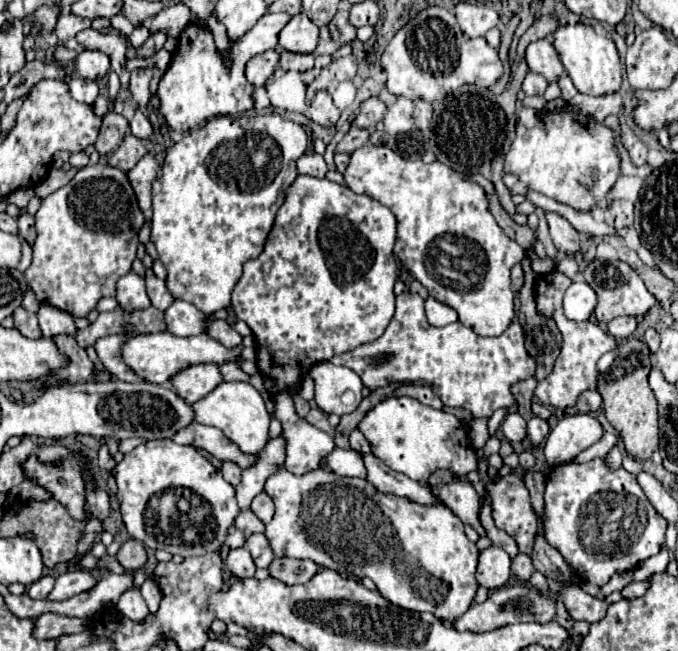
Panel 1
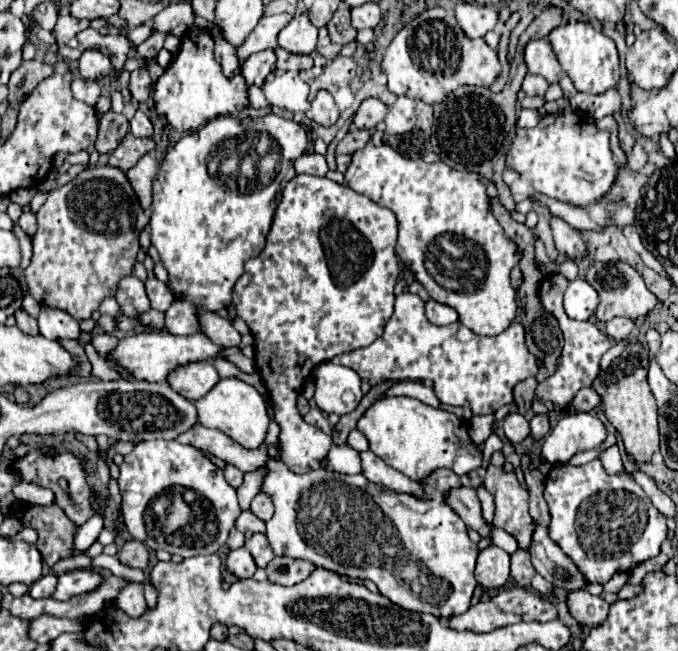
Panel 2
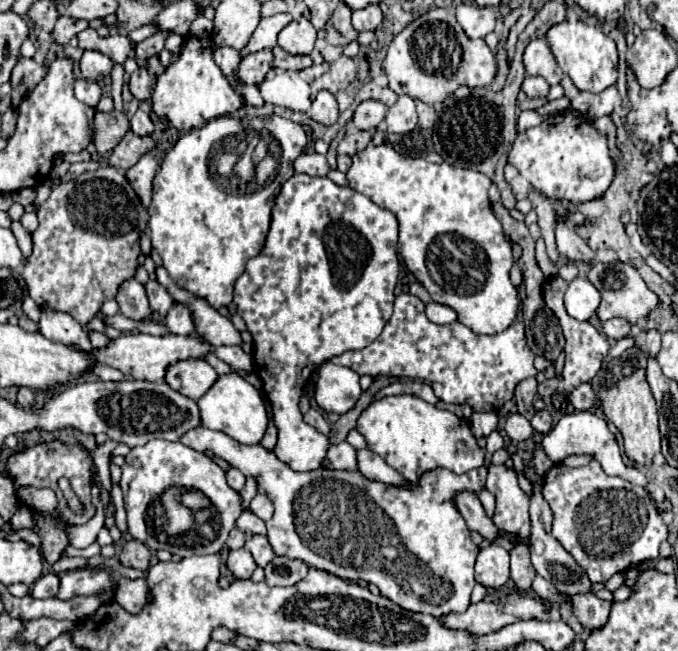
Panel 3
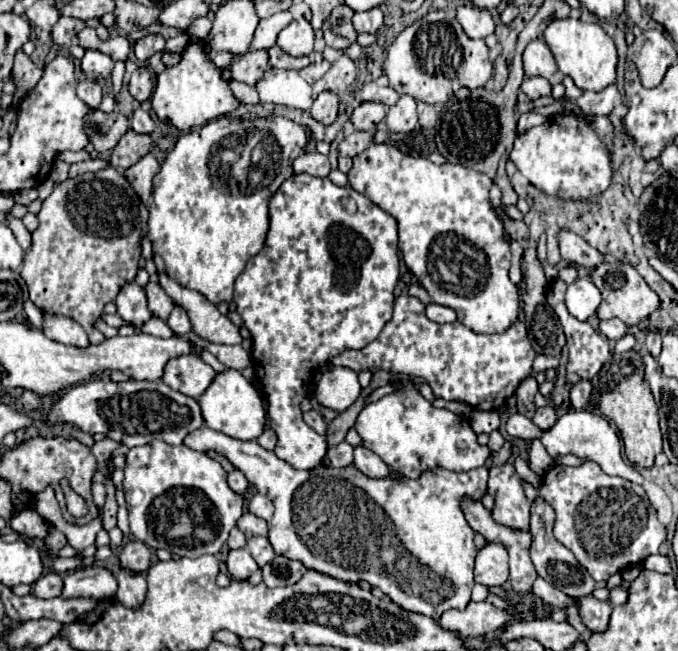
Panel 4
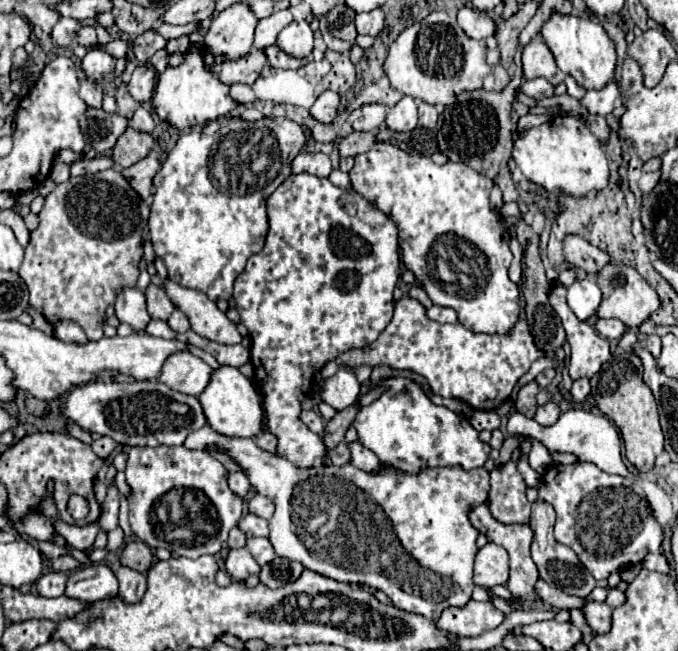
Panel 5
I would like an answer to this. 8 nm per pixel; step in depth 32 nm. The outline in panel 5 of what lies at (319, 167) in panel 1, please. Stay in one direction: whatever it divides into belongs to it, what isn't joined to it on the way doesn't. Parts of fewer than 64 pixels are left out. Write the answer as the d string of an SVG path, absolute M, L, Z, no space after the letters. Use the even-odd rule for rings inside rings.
M300 152L292 162L292 174L308 172L318 178L328 178L332 172L330 158L322 152Z

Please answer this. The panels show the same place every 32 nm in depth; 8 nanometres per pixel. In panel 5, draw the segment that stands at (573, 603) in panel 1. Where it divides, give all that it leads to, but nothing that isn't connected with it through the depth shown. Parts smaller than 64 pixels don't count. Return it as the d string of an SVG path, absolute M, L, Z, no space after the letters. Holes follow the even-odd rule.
M586 602L584 616L596 634L604 634L612 626L612 608L604 602Z

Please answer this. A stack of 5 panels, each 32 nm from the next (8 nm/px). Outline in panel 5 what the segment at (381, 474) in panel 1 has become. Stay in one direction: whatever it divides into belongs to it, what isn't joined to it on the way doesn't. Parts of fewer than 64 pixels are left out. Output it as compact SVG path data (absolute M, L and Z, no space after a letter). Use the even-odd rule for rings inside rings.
M348 442L350 448L350 464L364 470L364 472L378 472L382 468L382 462L374 452L364 448L360 442Z

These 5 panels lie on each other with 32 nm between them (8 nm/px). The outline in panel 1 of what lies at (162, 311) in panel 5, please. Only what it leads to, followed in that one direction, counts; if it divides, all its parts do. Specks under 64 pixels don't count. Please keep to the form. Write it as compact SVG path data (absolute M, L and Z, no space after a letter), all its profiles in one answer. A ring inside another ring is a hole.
M152 274L152 276L146 276L146 292L148 292L148 298L150 298L152 306L158 308L158 310L162 310L162 312L164 312L164 310L172 304L172 300L174 300L174 296L168 292L166 284L164 284L162 280L158 280L154 274Z

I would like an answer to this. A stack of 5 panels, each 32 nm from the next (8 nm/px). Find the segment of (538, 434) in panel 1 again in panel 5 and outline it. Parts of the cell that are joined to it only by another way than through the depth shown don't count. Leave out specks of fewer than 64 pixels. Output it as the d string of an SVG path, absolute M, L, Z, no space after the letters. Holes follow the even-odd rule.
M550 400L550 402L546 402L544 406L538 406L534 420L536 420L538 424L542 424L542 426L550 426L550 424L554 424L554 422L558 420L560 412L562 412L562 410L560 410L558 402Z

